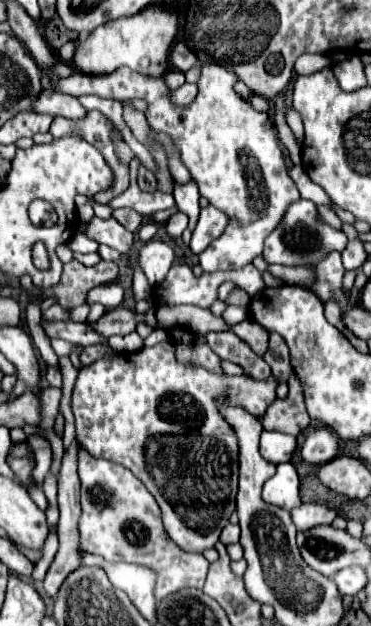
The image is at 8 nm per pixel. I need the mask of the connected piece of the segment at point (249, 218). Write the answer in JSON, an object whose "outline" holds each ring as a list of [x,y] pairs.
{"outline":[[[201,64],[201,76],[197,80],[199,94],[185,108],[175,108],[171,104],[169,88],[163,78],[147,78],[129,68],[119,68],[105,76],[75,72],[59,84],[61,92],[71,96],[97,94],[101,98],[115,100],[121,100],[123,96],[137,96],[147,100],[149,108],[145,116],[149,126],[173,138],[183,164],[189,168],[199,186],[201,196],[231,218],[223,236],[213,240],[199,254],[203,272],[235,270],[251,264],[253,258],[261,256],[265,236],[279,224],[287,206],[299,198],[297,186],[287,174],[273,120],[269,114],[257,112],[233,90],[237,80],[237,74],[221,68],[219,64]]]}

